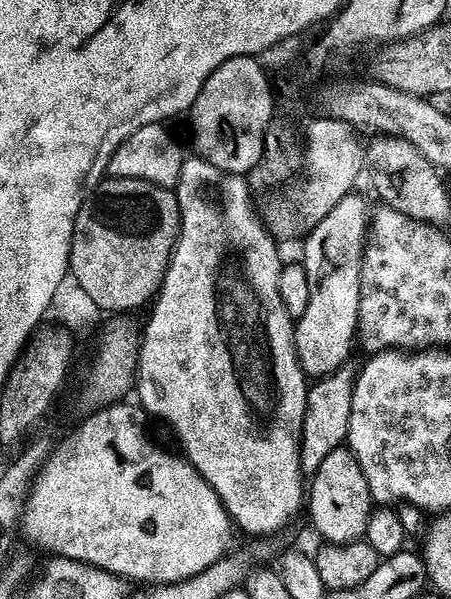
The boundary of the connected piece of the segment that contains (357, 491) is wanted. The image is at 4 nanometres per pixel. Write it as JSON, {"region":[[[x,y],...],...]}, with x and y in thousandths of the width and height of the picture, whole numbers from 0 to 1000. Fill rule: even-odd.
{"region":[[[741,743],[716,771],[703,773],[694,801],[681,806],[681,853],[694,880],[723,908],[787,907],[807,895],[818,855],[829,836],[818,826],[814,796],[796,783],[796,770],[765,743]]]}

